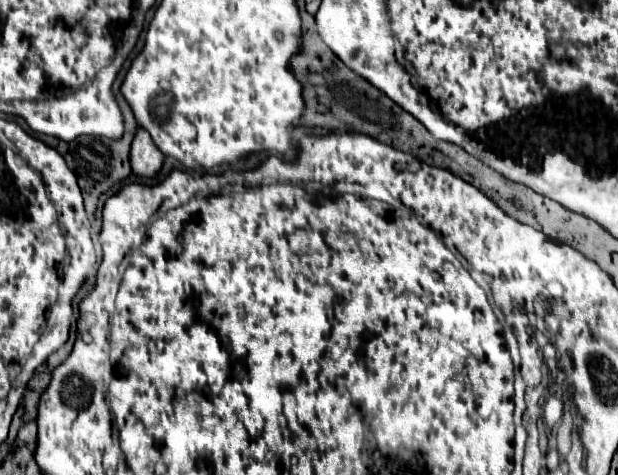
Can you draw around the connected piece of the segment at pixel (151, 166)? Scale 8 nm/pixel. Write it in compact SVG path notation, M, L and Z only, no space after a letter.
M138 129L132 149L130 149L130 167L132 173L138 173L142 177L154 177L162 167L162 153L156 149L154 141L150 139L148 131Z

